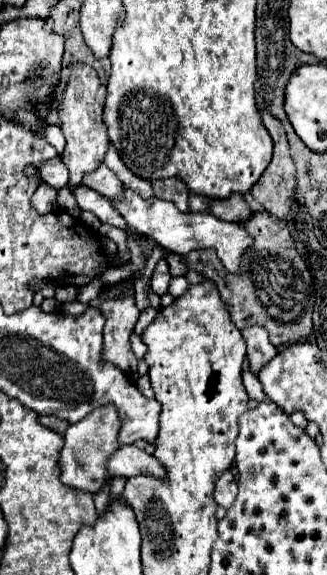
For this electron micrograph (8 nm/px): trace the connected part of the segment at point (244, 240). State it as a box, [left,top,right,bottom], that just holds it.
[111,189,253,273]

